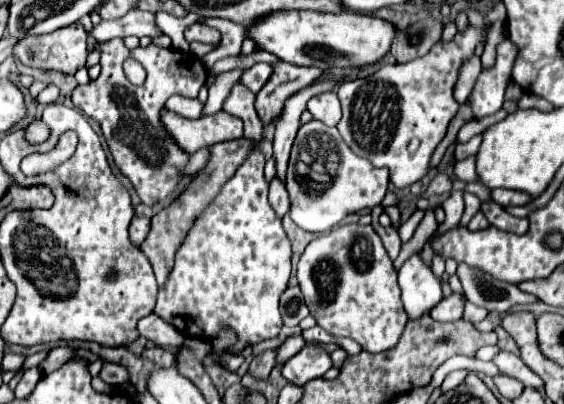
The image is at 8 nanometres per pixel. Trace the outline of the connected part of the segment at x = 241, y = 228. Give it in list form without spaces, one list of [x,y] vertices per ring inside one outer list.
[[[235,84],[231,96],[223,104],[225,112],[231,112],[233,116],[237,114],[243,120],[245,138],[253,142],[253,150],[249,152],[245,162],[237,168],[233,178],[225,182],[215,200],[191,224],[191,230],[187,232],[185,240],[175,252],[175,264],[167,282],[157,290],[157,304],[153,308],[153,312],[161,316],[167,324],[171,324],[173,328],[191,338],[205,338],[211,342],[217,338],[219,330],[231,328],[237,334],[238,340],[227,348],[227,352],[231,354],[242,353],[245,346],[275,338],[279,334],[283,326],[279,314],[279,296],[287,288],[291,274],[291,240],[283,230],[281,218],[275,214],[275,210],[267,200],[269,182],[265,180],[263,174],[265,156],[259,148],[263,136],[263,122],[257,116],[253,102],[255,94],[251,94],[245,86]]]

